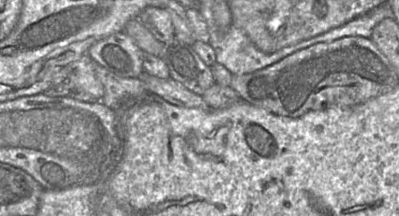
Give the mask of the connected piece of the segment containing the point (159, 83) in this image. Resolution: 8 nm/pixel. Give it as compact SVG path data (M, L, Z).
M145 71L139 78L146 84L149 93L156 94L173 105L203 110L212 109L200 95L190 91L172 78L161 79L149 75Z

